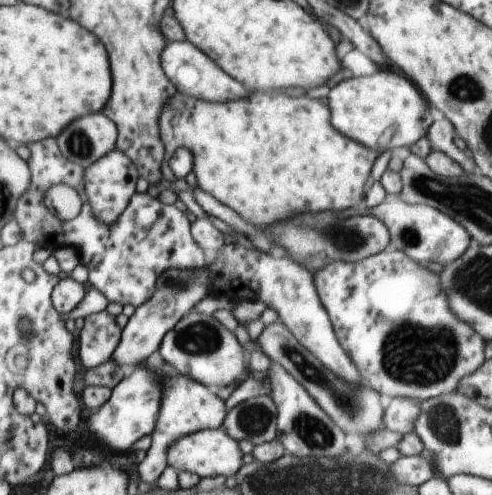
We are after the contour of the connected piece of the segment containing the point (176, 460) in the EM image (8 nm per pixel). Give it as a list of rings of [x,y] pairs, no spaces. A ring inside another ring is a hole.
[[[205,429],[186,437],[181,437],[168,450],[168,465],[177,474],[190,472],[198,474],[201,478],[222,475],[235,476],[242,466],[242,452],[238,448],[236,439],[231,438],[226,432],[219,429]]]

